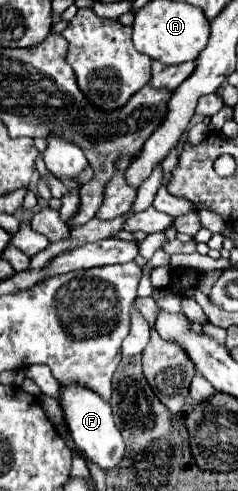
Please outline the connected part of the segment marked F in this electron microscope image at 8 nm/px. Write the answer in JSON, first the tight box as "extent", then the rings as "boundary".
{"extent":[62,386,126,472],"boundary":[[[62,386],[62,408],[78,450],[82,450],[84,456],[98,464],[104,472],[118,468],[126,452],[126,444],[118,426],[114,424],[110,404],[102,402],[102,398],[98,398],[98,394],[92,390],[82,390],[80,386]]]}

